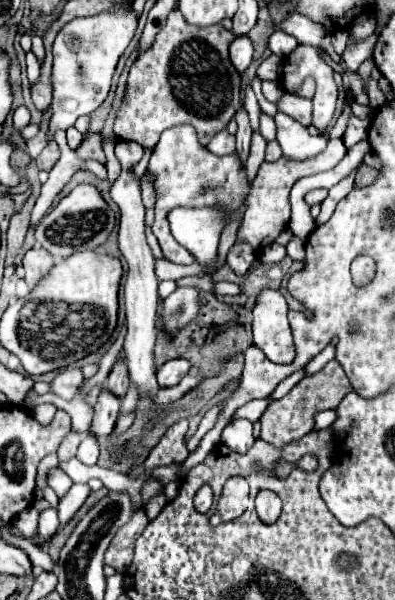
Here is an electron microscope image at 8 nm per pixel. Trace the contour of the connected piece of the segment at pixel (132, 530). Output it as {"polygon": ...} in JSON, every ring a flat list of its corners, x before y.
{"polygon":[[138,511,122,529,118,529,108,551,105,552,105,564,112,566,120,574,126,573,133,560,136,539,146,525,146,511]]}

